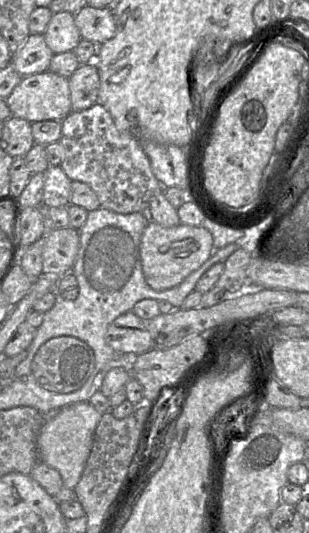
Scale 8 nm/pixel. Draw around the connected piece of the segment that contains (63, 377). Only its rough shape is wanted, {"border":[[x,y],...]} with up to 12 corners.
{"border":[[76,337],[40,346],[31,371],[43,389],[80,389],[94,353]]}

